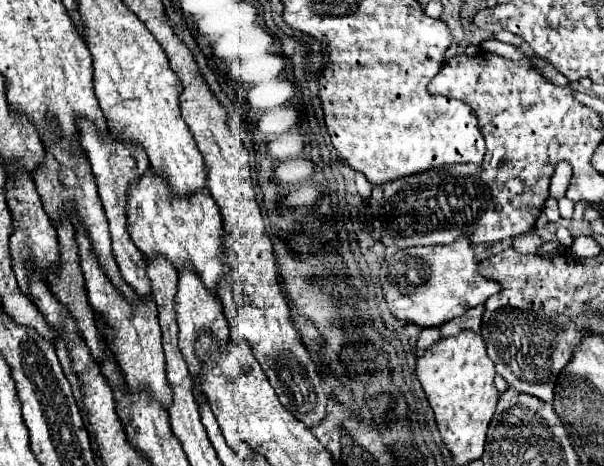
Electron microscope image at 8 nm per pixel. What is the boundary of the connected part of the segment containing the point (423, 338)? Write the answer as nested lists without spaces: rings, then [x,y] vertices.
[[[424,327],[418,335],[416,347],[418,349],[428,349],[432,343],[436,343],[440,339],[440,327]]]

